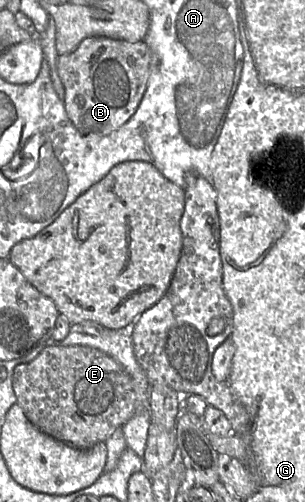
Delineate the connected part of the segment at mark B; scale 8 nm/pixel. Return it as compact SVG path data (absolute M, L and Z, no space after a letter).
M88 37L72 52L58 55L57 72L64 88L65 111L83 136L107 136L119 129L137 111L147 88L151 51L144 41L127 42L107 37Z

